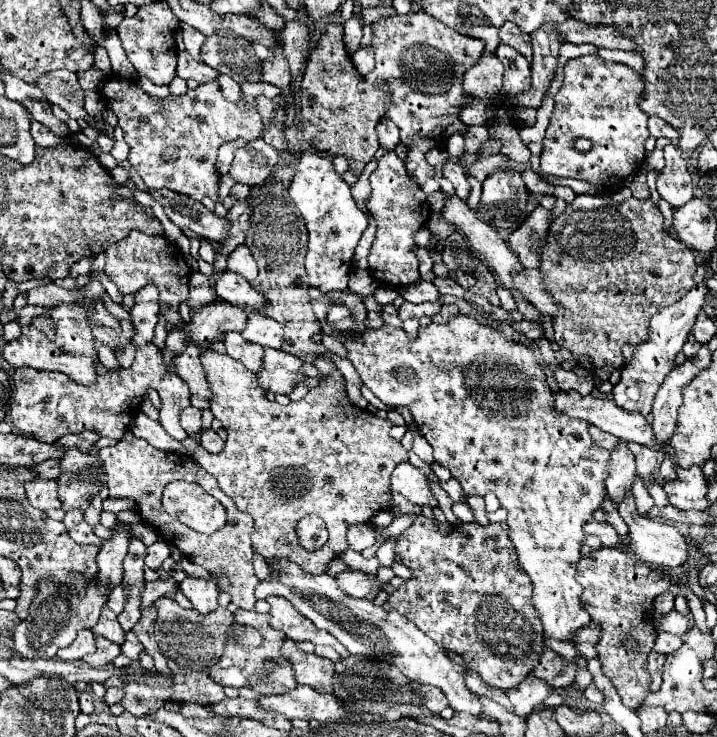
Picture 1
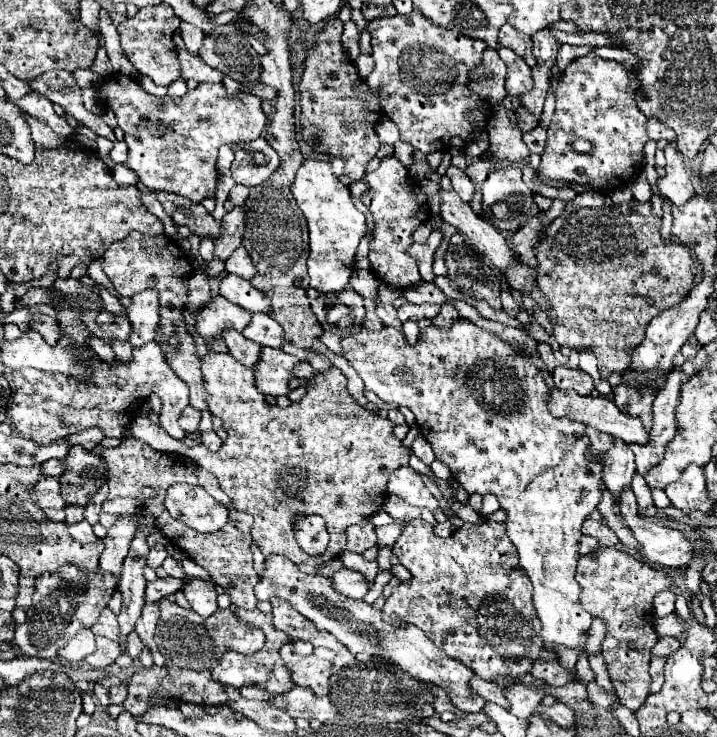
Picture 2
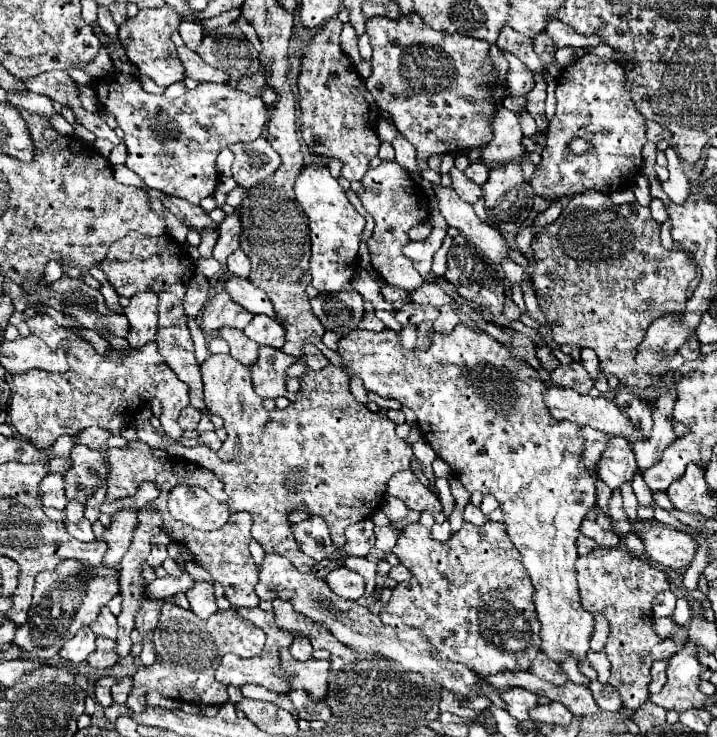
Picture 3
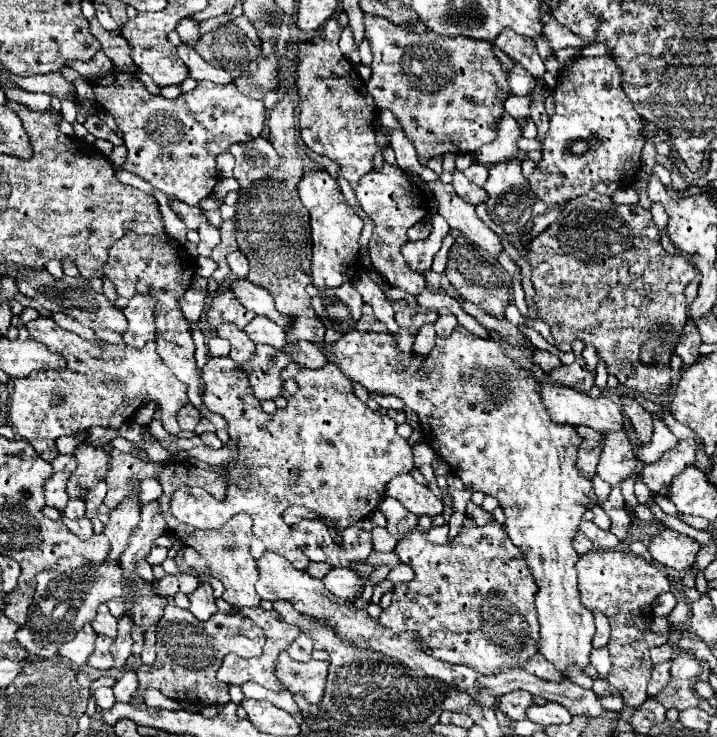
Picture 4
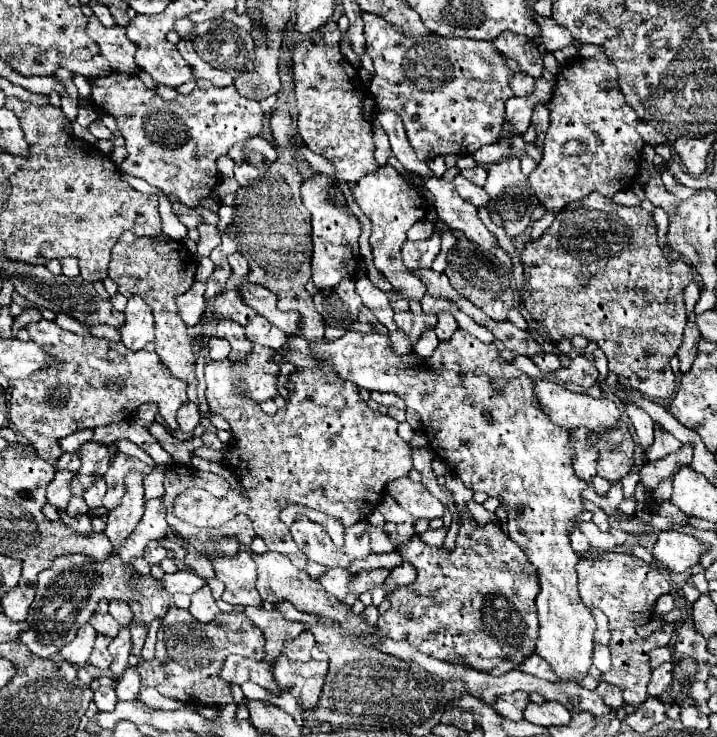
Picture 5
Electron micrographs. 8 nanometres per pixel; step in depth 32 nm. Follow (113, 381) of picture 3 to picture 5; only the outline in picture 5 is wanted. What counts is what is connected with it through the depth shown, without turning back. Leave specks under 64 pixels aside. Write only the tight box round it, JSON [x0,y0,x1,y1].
[10,320,188,464]

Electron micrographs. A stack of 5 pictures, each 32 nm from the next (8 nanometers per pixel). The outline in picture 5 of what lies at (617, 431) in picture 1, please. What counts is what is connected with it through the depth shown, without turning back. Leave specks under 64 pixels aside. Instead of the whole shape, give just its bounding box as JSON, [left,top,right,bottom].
[534,380,620,430]

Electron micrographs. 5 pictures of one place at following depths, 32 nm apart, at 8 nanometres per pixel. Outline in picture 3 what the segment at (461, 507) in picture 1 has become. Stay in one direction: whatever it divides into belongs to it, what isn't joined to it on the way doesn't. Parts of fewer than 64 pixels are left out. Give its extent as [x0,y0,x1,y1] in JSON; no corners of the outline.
[464,504,490,524]

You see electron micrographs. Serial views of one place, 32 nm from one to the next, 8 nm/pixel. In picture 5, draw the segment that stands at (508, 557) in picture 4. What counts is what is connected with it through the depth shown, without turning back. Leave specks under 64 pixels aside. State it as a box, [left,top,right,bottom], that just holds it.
[376,448,540,670]

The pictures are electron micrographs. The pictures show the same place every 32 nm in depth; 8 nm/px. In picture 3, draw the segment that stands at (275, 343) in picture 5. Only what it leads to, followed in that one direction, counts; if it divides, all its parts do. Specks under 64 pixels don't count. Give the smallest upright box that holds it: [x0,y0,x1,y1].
[244,316,284,348]

